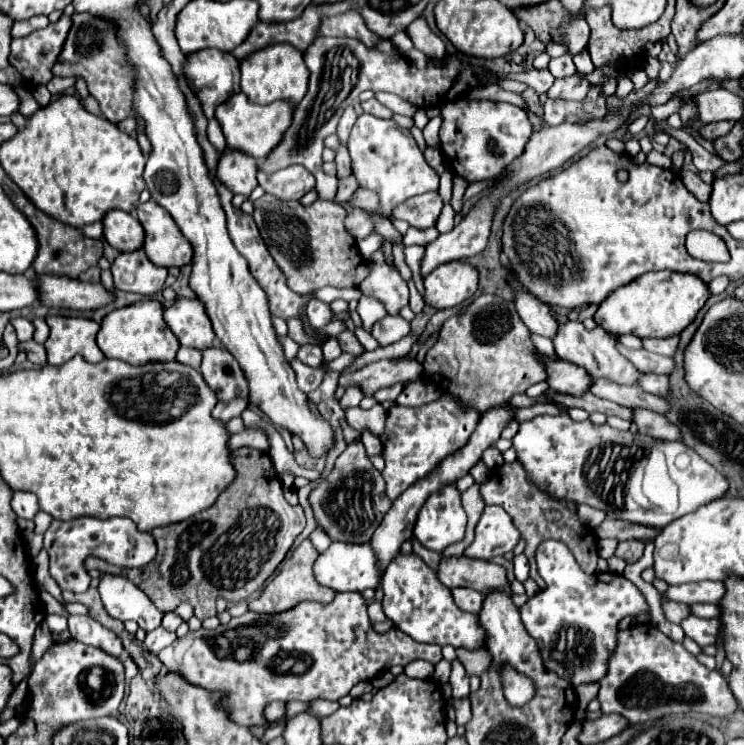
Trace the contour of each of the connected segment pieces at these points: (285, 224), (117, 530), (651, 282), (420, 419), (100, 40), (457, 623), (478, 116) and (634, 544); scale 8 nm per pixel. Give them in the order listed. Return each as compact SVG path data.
M263 197L253 205L253 219L261 237L295 293L313 293L321 287L357 287L367 277L367 263L359 255L355 239L343 227L347 215L343 207L320 199L311 207L303 207L299 201L263 203Z
M91 517L53 521L51 527L45 531L45 549L51 557L51 567L49 567L51 577L57 581L61 591L73 591L73 593L83 593L89 589L91 575L85 569L87 557L99 557L111 565L131 569L151 563L151 559L157 553L153 535L137 531L137 527L123 517L113 517L107 521L91 519Z
M673 271L647 273L633 283L613 291L597 309L595 323L613 335L637 335L645 337L669 337L679 335L693 323L699 309L709 299L707 285L695 275L681 275Z
M441 393L437 401L421 407L393 405L387 411L385 435L381 439L385 459L383 479L387 485L387 497L399 497L411 483L415 483L419 477L425 477L443 457L455 453L461 445L465 445L477 421L479 411L473 405L465 403L461 397L455 397L451 393Z
M75 13L73 15L73 27L67 35L67 41L63 45L63 51L53 65L53 75L57 77L69 77L69 73L75 73L87 81L89 93L97 99L101 113L115 121L115 113L135 115L131 109L133 101L133 71L129 63L125 63L123 45L117 41L115 27L111 23L105 23L99 17L91 17L87 13Z
M397 553L389 567L385 569L385 575L383 575L383 581L381 581L381 589L385 593L383 597L383 611L385 615L397 625L397 629L401 629L403 633L407 633L411 639L419 641L419 643L437 643L437 645L453 645L453 647L467 647L467 649L477 649L485 643L485 633L483 629L479 627L479 621L475 615L471 613L465 613L461 611L453 597L451 597L451 591L437 579L435 571L431 567L427 567L423 563L423 559L415 553Z
M457 99L457 103L443 107L441 115L443 125L439 137L445 167L455 175L465 177L469 183L485 181L501 173L505 165L521 155L533 133L525 111L511 103Z
M629 539L629 541L619 543L615 555L617 555L619 559L627 561L627 563L635 563L635 561L641 559L641 555L643 555L643 547L645 547L643 541L639 541L639 539Z

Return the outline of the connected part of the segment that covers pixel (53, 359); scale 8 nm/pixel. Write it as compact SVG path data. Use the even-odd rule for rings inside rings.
M49 315L45 317L45 321L51 329L49 339L45 341L49 365L63 365L75 355L81 355L89 363L99 363L101 359L105 359L95 343L99 323L85 317L61 315Z

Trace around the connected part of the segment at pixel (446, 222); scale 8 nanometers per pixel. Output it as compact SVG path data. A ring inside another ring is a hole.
M451 205L443 207L443 211L441 211L435 227L439 229L439 233L447 233L447 231L451 231L455 227L455 211L453 211Z

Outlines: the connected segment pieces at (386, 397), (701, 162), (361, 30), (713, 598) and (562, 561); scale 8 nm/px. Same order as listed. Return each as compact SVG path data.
M393 385L393 387L381 387L381 389L377 389L375 391L375 399L379 401L379 403L385 403L385 401L395 401L397 399L397 395L401 393L401 389L403 389L403 385Z
M659 121L657 125L659 125L661 129L667 129L673 137L677 137L683 145L687 145L687 147L691 149L691 153L693 153L693 165L695 165L699 171L717 171L717 169L721 169L723 165L727 165L727 163L721 161L717 155L705 151L705 149L689 135L689 131L683 131L683 129L669 129L669 127L665 125L665 121Z
M353 9L321 19L321 27L317 29L317 35L319 37L353 37L365 43L369 49L377 47L383 41L381 35L373 35L373 31L365 27L365 19L361 19L361 13Z
M701 581L701 583L685 583L671 585L667 589L667 597L671 601L681 603L719 603L725 595L725 585L721 581Z
M559 541L541 543L535 559L547 587L521 607L521 619L527 633L537 639L549 671L567 677L575 687L599 681L607 671L607 659L617 645L619 619L649 613L643 593L623 575L609 571L585 575L571 551Z

